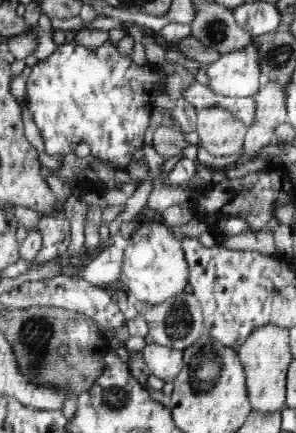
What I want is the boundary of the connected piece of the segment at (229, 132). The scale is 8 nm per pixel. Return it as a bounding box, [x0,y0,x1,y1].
[197,107,248,156]

